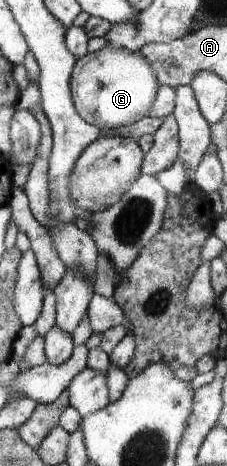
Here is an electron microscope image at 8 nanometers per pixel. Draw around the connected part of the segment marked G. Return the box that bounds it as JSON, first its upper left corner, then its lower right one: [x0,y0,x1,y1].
[71,43,160,131]

